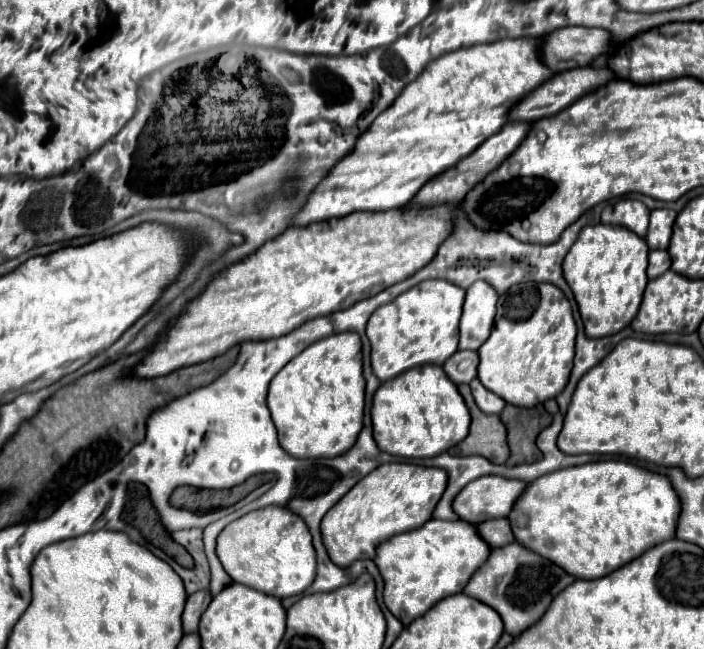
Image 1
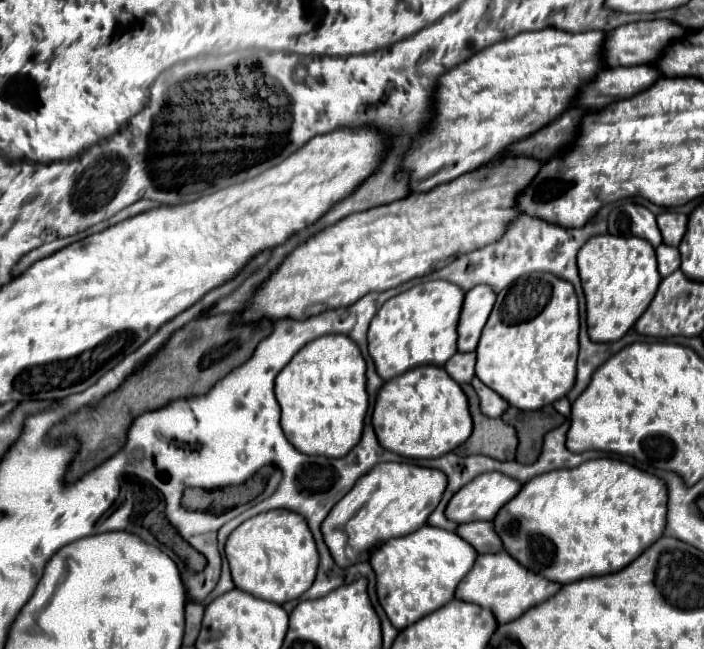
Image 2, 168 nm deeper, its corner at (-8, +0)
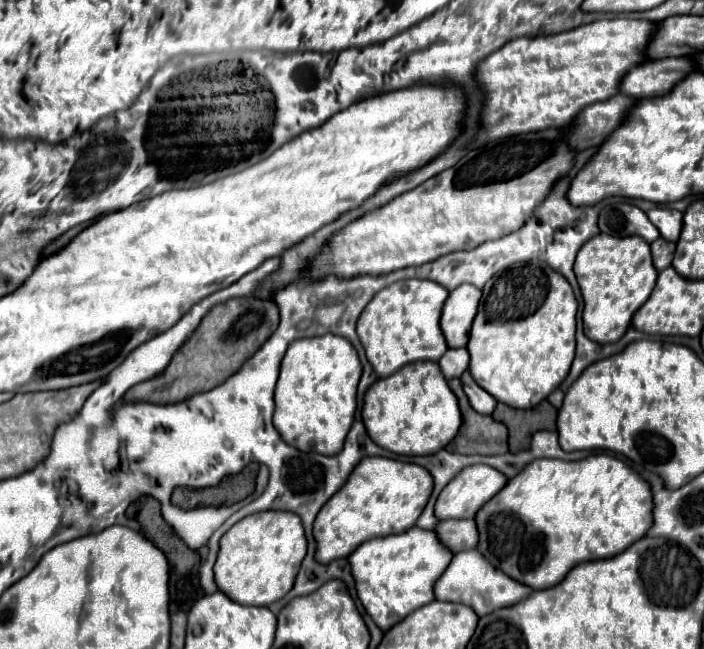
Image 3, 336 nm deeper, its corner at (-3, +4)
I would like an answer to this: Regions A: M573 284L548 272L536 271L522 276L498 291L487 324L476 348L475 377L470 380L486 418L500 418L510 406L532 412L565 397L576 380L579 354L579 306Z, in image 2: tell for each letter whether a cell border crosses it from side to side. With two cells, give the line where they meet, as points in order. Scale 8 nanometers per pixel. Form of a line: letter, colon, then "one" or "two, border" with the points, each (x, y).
A: two, border (476, 375), (493, 390), (510, 405)

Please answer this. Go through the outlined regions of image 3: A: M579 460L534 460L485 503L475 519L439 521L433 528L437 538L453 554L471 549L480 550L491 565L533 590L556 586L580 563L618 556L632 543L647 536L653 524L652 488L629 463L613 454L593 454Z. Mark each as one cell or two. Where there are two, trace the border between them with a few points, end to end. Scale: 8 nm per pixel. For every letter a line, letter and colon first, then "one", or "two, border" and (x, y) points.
A: two, border (475, 519), (479, 535), (479, 540), (476, 544), (477, 548)

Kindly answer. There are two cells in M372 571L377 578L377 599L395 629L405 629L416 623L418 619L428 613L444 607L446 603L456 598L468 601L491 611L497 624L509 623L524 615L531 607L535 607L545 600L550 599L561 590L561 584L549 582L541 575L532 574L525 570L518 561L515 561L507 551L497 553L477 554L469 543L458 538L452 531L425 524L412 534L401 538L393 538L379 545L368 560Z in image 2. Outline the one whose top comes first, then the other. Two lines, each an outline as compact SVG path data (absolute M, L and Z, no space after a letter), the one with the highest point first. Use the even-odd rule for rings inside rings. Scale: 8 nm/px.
M425 524L412 534L379 545L368 563L377 578L377 599L395 629L405 629L454 599L455 588L471 571L477 552L452 531Z
M502 550L497 553L478 554L471 571L455 588L454 598L484 607L493 613L497 624L504 624L518 619L531 607L550 599L561 590L561 586L525 570L507 551Z

